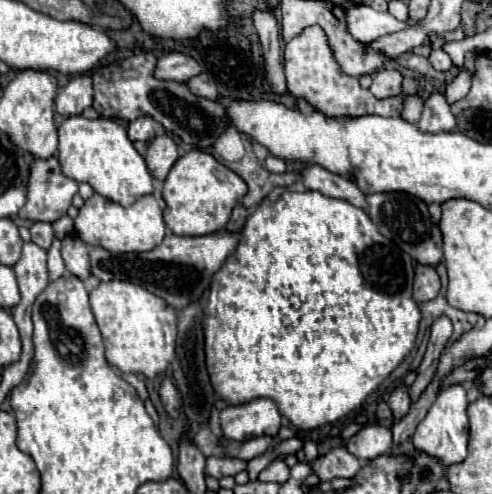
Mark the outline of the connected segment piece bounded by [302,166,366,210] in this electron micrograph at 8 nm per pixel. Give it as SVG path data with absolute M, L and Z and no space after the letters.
M306 166L302 172L302 182L308 190L318 190L330 198L342 198L358 208L366 208L366 196L350 180L344 180L338 174L328 172L322 166Z

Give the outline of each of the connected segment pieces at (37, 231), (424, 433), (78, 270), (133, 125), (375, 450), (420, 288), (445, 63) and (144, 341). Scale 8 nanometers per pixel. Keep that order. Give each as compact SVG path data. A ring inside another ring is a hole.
M34 222L30 226L30 234L32 234L32 242L34 244L38 244L40 248L50 248L52 238L54 238L52 224L48 224L48 222Z
M460 384L450 386L448 390L440 390L438 398L430 406L426 418L418 424L412 444L416 452L430 454L430 458L438 458L442 466L452 466L458 464L466 458L466 446L468 446L468 400L466 400L466 390Z
M64 236L62 238L62 258L66 264L66 270L80 280L86 280L90 276L90 264L88 264L88 246L78 236Z
M142 116L142 118L136 118L134 122L130 122L128 126L128 138L132 142L140 140L140 142L148 142L154 138L154 130L156 130L158 122L154 122L154 118L150 116Z
M364 426L356 436L348 440L346 448L360 462L368 462L392 450L392 432L386 426Z
M416 264L416 276L414 276L414 300L426 302L432 300L440 290L440 278L434 270L434 266L422 266Z
M432 50L428 60L430 60L430 64L432 64L436 70L442 70L442 72L450 70L450 66L452 66L452 60L450 60L450 56L448 56L444 50Z
M110 280L100 282L90 292L90 306L106 346L106 360L110 366L124 374L134 372L144 374L146 378L166 372L176 354L176 310L166 300L150 294L138 284Z

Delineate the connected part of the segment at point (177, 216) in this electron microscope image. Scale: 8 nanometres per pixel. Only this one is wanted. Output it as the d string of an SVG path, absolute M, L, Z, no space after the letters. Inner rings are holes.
M190 150L176 160L170 174L164 180L164 222L178 236L206 236L222 230L230 220L232 208L238 204L238 198L248 192L246 182L220 164L212 154L202 150Z

